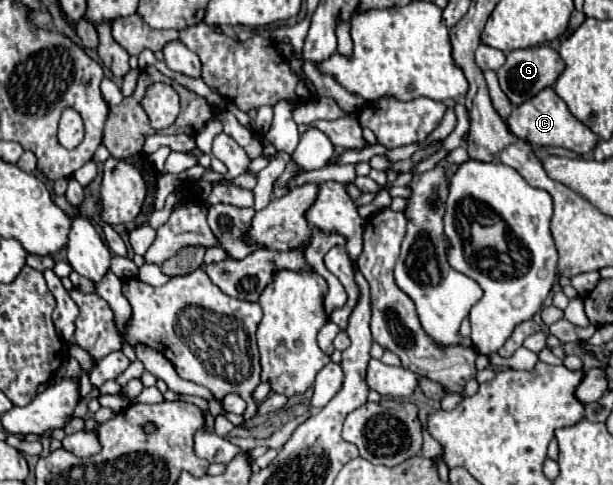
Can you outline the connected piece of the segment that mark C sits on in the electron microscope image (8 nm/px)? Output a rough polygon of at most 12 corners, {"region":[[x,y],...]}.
{"region":[[551,87],[507,119],[531,145],[589,153],[597,135]]}

